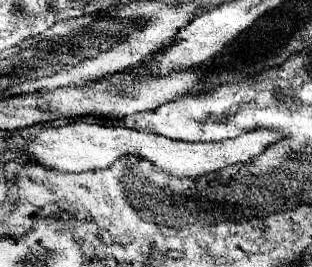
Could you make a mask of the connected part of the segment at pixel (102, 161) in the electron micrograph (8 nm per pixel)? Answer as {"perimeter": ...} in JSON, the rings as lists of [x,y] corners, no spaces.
{"perimeter":[[[72,121],[64,127],[42,127],[40,135],[28,145],[26,153],[42,163],[44,167],[58,169],[58,171],[96,171],[96,169],[108,169],[112,163],[124,155],[134,155],[150,161],[160,171],[176,177],[176,179],[198,179],[206,175],[214,175],[220,169],[236,163],[252,163],[266,147],[286,137],[284,129],[252,129],[242,133],[236,139],[220,141],[220,143],[184,143],[184,141],[172,141],[162,135],[142,133],[126,127],[116,125],[90,125],[82,121]]]}

